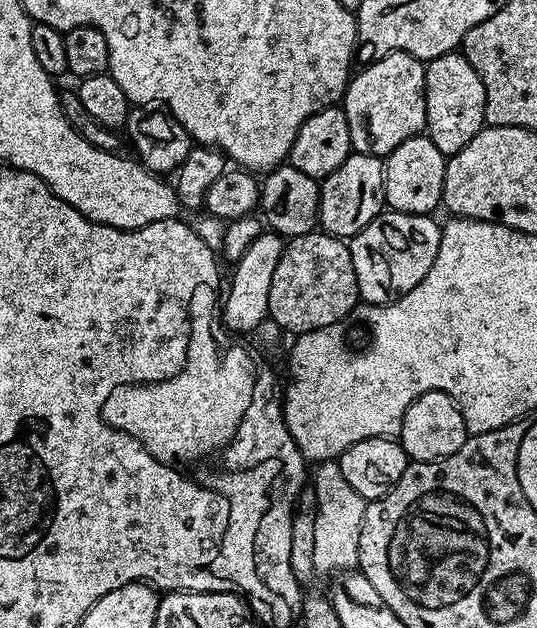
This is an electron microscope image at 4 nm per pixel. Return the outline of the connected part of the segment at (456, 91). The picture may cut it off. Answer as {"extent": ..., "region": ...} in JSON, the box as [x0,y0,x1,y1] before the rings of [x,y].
{"extent":[424,50,485,158],"region":[[[455,50],[429,61],[426,64],[426,126],[424,132],[432,142],[436,142],[436,150],[440,150],[447,158],[454,156],[460,150],[464,150],[464,146],[468,146],[468,142],[472,142],[472,138],[485,124],[484,82],[480,82],[480,74],[476,74],[476,70],[472,70],[472,66],[461,51]]]}

